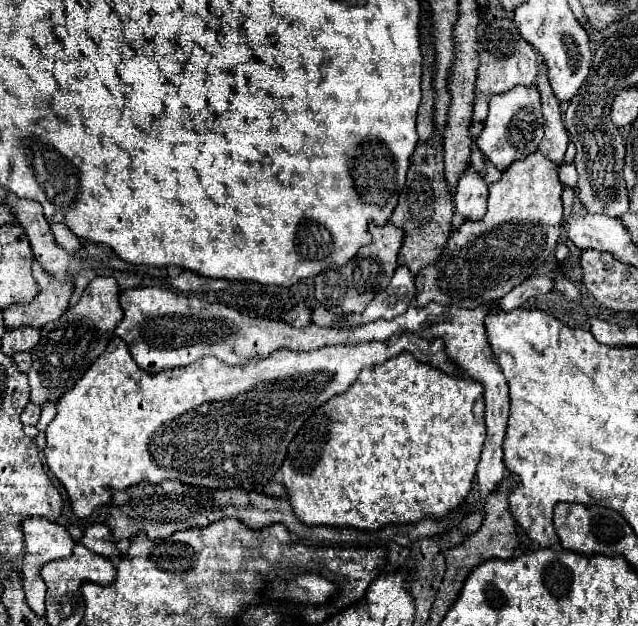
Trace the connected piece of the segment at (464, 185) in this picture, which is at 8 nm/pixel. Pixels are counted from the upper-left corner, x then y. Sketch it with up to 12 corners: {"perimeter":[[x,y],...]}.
{"perimeter":[[471,172],[453,196],[463,220],[487,212],[487,184]]}

